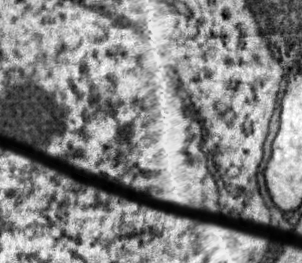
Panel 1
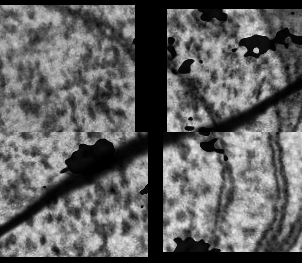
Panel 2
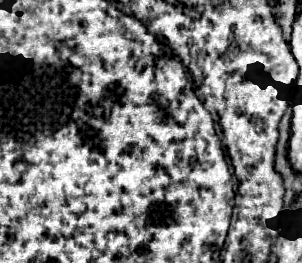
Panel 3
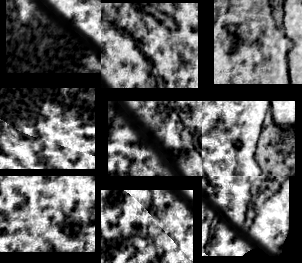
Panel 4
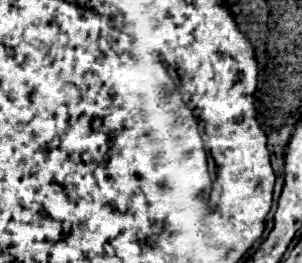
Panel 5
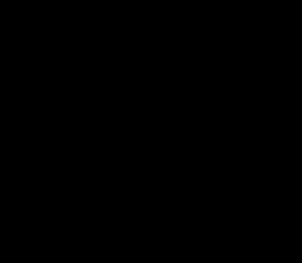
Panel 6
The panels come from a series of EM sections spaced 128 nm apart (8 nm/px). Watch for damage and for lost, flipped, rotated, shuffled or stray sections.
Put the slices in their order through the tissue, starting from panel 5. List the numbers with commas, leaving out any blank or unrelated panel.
5, 2, 1, 3, 4

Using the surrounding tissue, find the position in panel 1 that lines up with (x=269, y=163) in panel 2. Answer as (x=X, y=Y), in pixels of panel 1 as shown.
(x=256, y=204)

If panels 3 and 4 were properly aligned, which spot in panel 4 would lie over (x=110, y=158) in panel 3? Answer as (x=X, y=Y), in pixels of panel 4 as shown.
(x=123, y=146)

